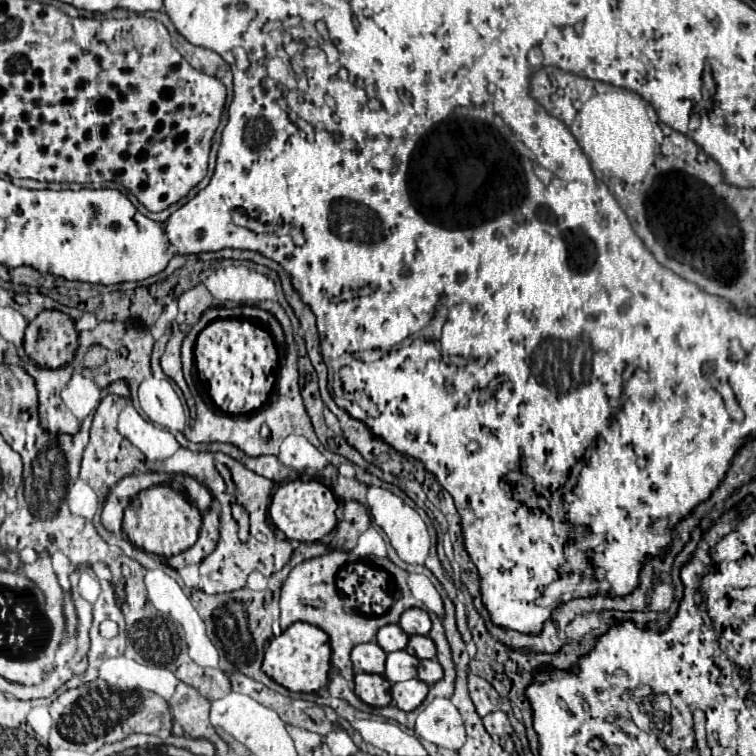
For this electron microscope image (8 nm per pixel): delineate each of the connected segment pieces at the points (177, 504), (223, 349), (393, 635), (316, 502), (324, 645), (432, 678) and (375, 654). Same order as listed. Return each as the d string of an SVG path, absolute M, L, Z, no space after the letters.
M154 485L150 489L140 491L136 499L126 507L122 531L134 547L168 559L190 549L196 543L200 525L200 511L184 493L178 493L166 485Z
M216 319L196 339L194 363L202 379L208 381L212 401L230 415L258 411L268 399L278 369L274 339L266 329L246 319Z
M384 625L376 635L376 643L386 653L392 653L392 651L400 651L408 645L408 635L398 625Z
M288 481L276 489L272 495L272 505L270 505L270 519L278 531L286 535L286 539L296 539L296 541L322 541L334 527L336 527L336 515L334 511L338 509L338 501L324 483L320 481Z
M294 623L282 635L274 637L264 653L262 671L272 677L276 683L286 687L288 691L300 691L300 693L314 693L328 683L328 671L330 671L330 645L328 635L308 623Z
M424 659L424 661L420 661L420 665L418 665L418 679L420 681L424 681L426 685L434 685L434 683L438 683L440 679L442 679L442 667L440 667L440 663L438 661L434 661L434 659Z
M362 643L356 645L350 653L354 673L384 673L386 653L376 643Z

